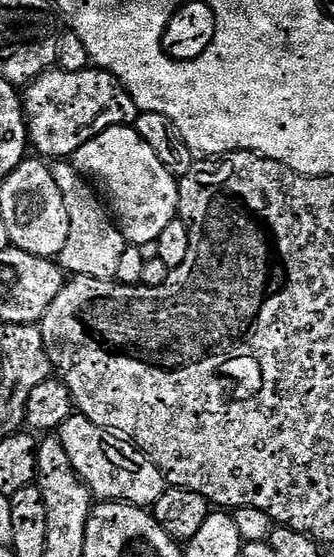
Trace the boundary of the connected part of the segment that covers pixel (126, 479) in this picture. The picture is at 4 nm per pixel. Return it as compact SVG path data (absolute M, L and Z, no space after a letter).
M74 412L58 431L60 443L70 456L70 464L88 489L100 500L119 500L131 506L155 507L166 489L166 475L135 444L111 430L94 424L85 414Z

